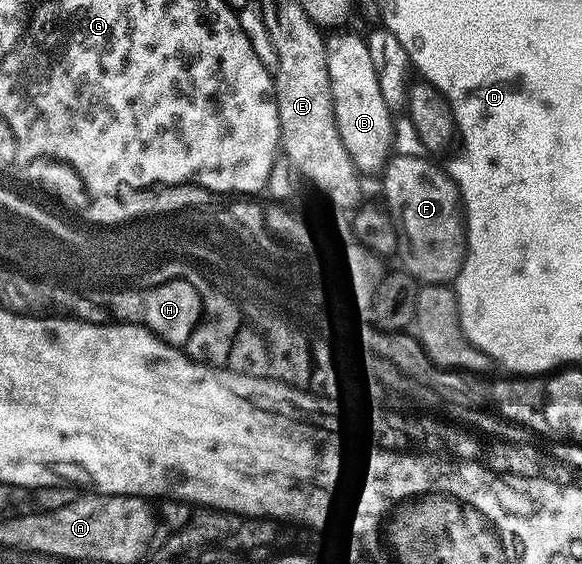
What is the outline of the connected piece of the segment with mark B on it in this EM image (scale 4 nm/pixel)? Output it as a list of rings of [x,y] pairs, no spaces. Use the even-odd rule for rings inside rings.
[[[333,30],[325,36],[327,74],[331,78],[335,122],[339,126],[339,138],[343,138],[343,146],[347,146],[347,154],[351,154],[355,166],[362,173],[376,173],[384,169],[386,160],[394,151],[395,116],[380,93],[380,78],[371,62],[366,37],[343,31]]]

